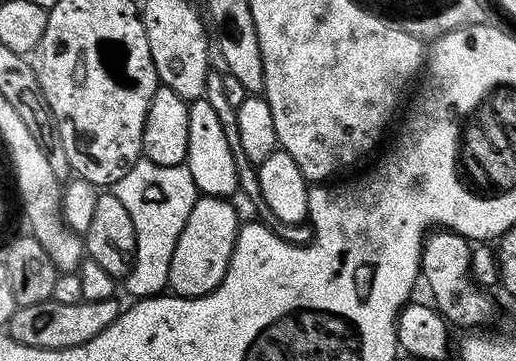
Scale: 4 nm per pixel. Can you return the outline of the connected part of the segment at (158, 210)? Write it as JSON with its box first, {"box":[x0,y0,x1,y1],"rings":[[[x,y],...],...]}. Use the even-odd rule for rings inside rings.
{"box":[113,160,197,300],"rings":[[[141,160],[136,166],[129,168],[129,172],[125,172],[120,182],[115,183],[113,192],[117,200],[121,200],[121,204],[125,204],[125,209],[129,211],[137,236],[135,263],[125,279],[127,290],[135,300],[162,295],[168,289],[169,260],[173,260],[173,248],[177,248],[177,236],[181,236],[181,228],[185,228],[185,220],[189,220],[189,212],[193,212],[193,204],[197,197],[193,176],[188,172],[186,165],[158,166]]]}

